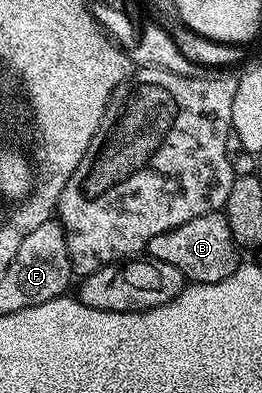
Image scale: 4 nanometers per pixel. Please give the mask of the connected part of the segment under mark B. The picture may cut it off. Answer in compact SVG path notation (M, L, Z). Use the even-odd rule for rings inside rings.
M223 211L202 214L202 218L194 218L174 230L158 234L148 243L146 252L151 259L178 266L185 281L193 284L222 282L222 278L230 278L230 274L234 274L242 260L236 240L230 234L230 222Z

